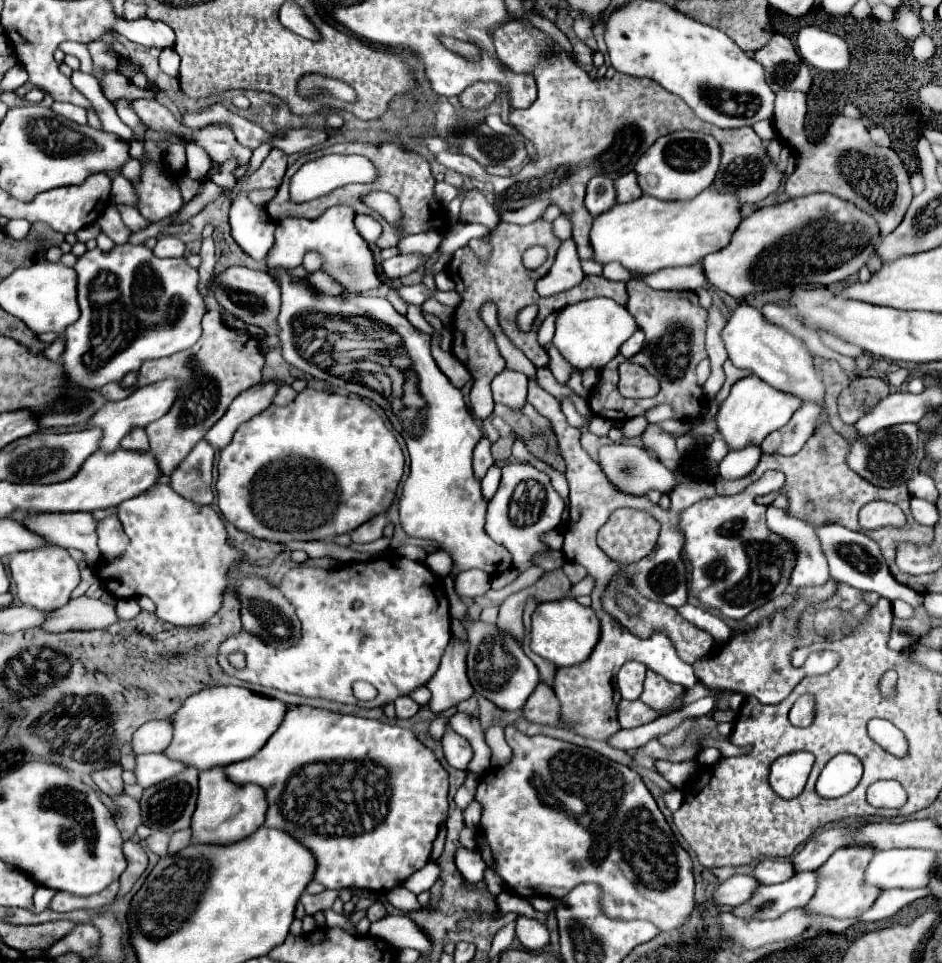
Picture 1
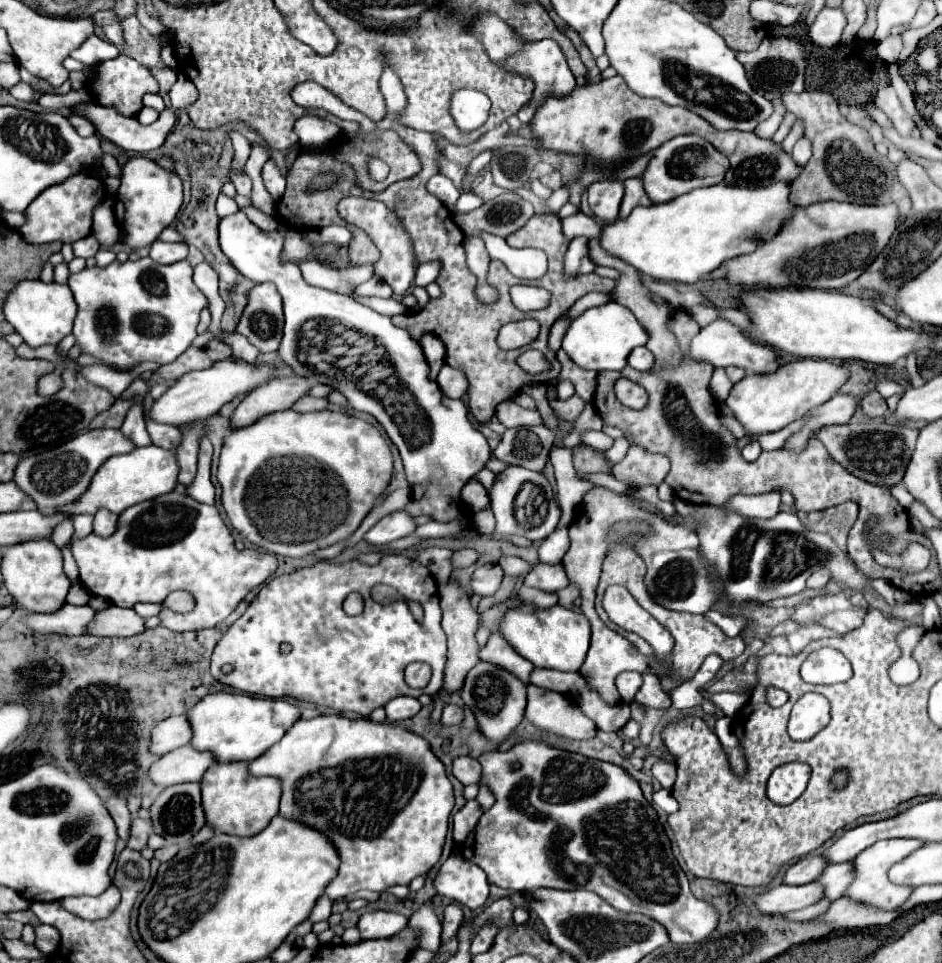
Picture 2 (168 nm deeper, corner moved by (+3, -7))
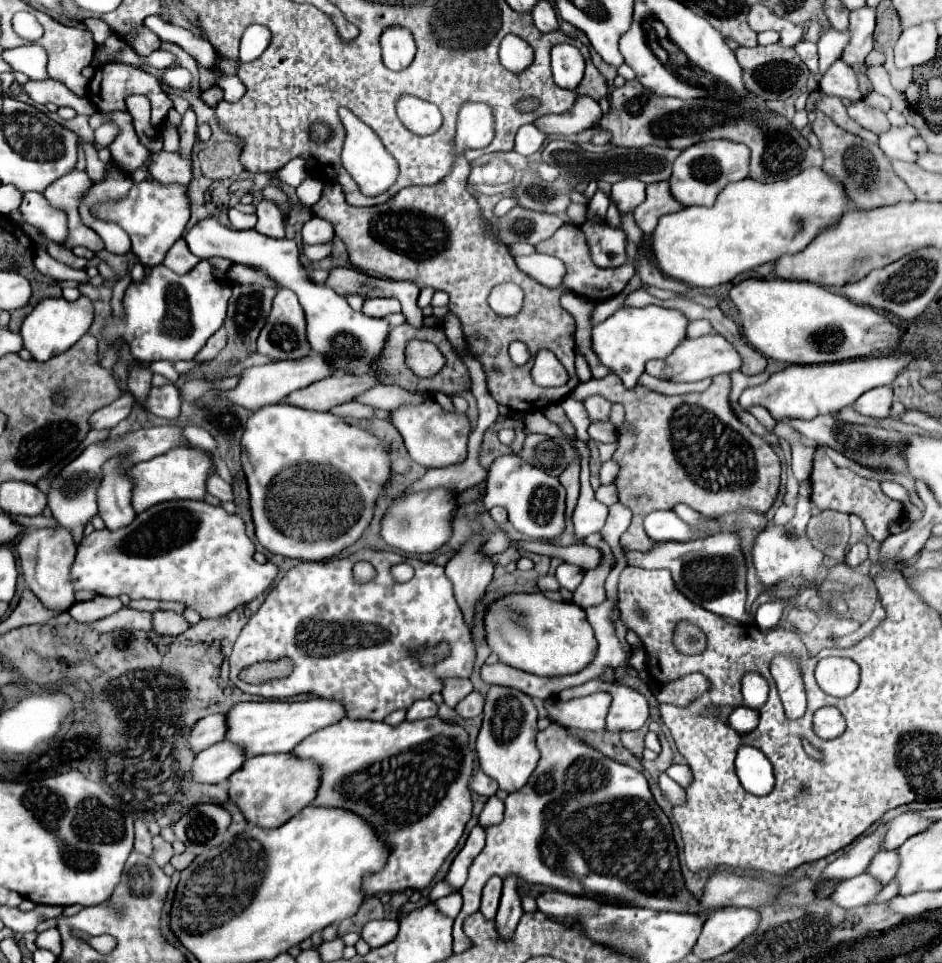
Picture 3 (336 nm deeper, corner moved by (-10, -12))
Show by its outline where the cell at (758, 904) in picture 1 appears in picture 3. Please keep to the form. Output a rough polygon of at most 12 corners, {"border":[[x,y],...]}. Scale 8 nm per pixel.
{"border":[[880,851],[866,875],[888,885],[898,869],[896,851]]}

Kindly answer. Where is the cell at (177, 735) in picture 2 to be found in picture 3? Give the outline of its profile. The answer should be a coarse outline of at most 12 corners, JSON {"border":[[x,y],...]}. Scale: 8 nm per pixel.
{"border":[[208,715],[190,729],[194,753],[222,741],[224,715]]}

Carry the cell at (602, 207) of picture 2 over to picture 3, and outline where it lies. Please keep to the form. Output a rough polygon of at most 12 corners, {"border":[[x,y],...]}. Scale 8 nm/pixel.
{"border":[[624,179],[612,185],[618,211],[632,213],[644,201],[644,183]]}

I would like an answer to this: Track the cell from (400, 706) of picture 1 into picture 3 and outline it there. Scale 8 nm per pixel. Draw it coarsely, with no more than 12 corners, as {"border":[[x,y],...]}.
{"border":[[432,699],[416,701],[406,719],[428,719],[434,717],[438,705]]}

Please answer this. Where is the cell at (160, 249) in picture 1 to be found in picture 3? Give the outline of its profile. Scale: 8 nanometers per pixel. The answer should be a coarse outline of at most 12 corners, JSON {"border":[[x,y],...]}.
{"border":[[184,239],[166,253],[164,265],[176,273],[188,273],[198,265]]}

